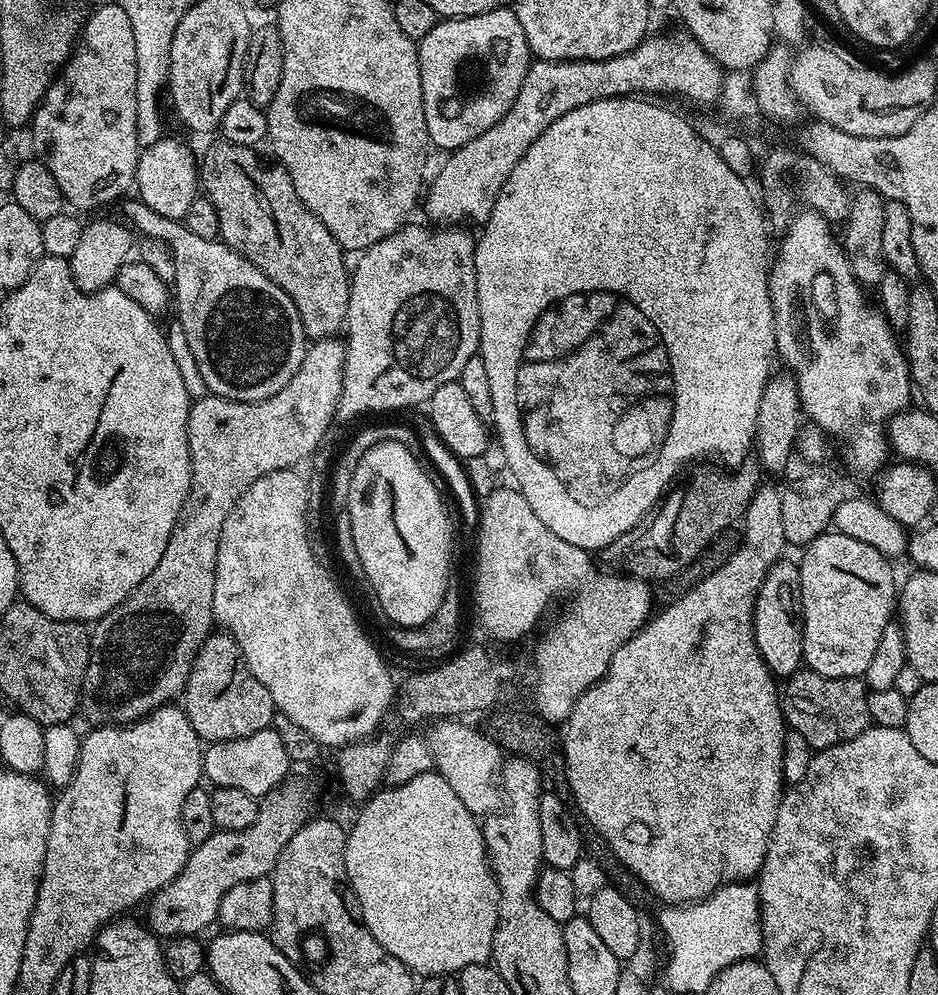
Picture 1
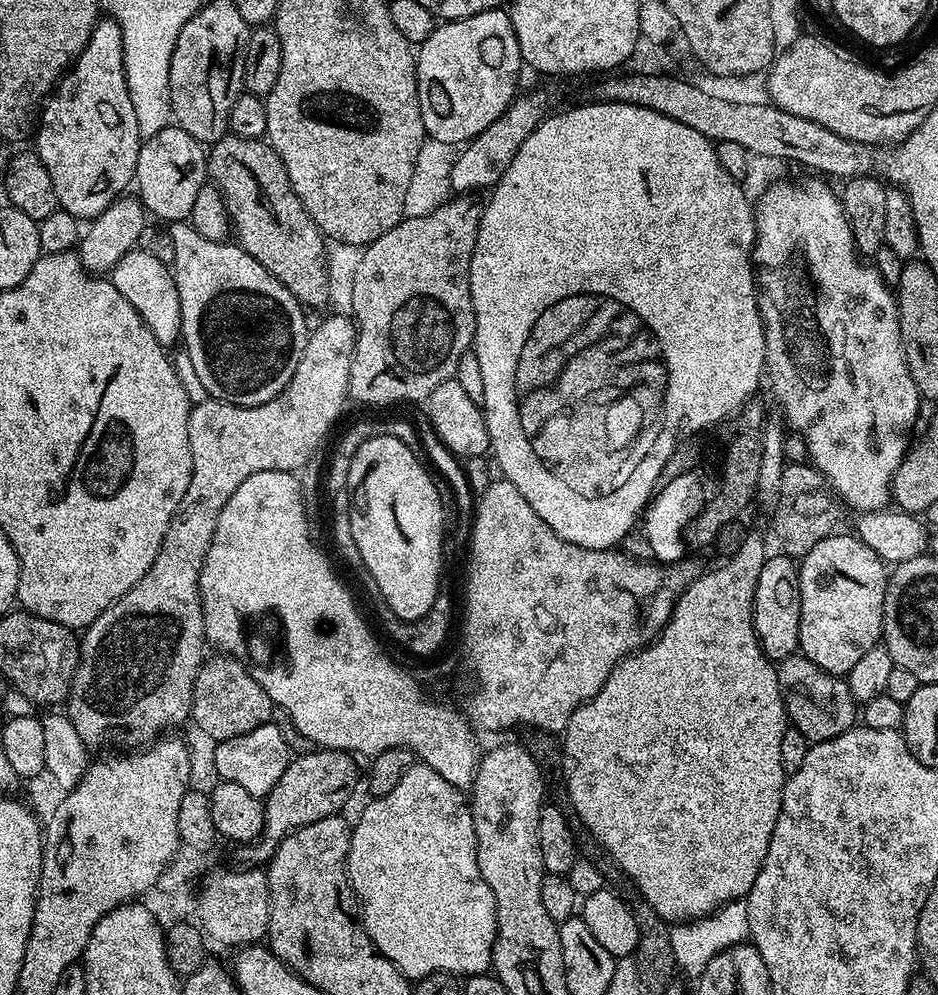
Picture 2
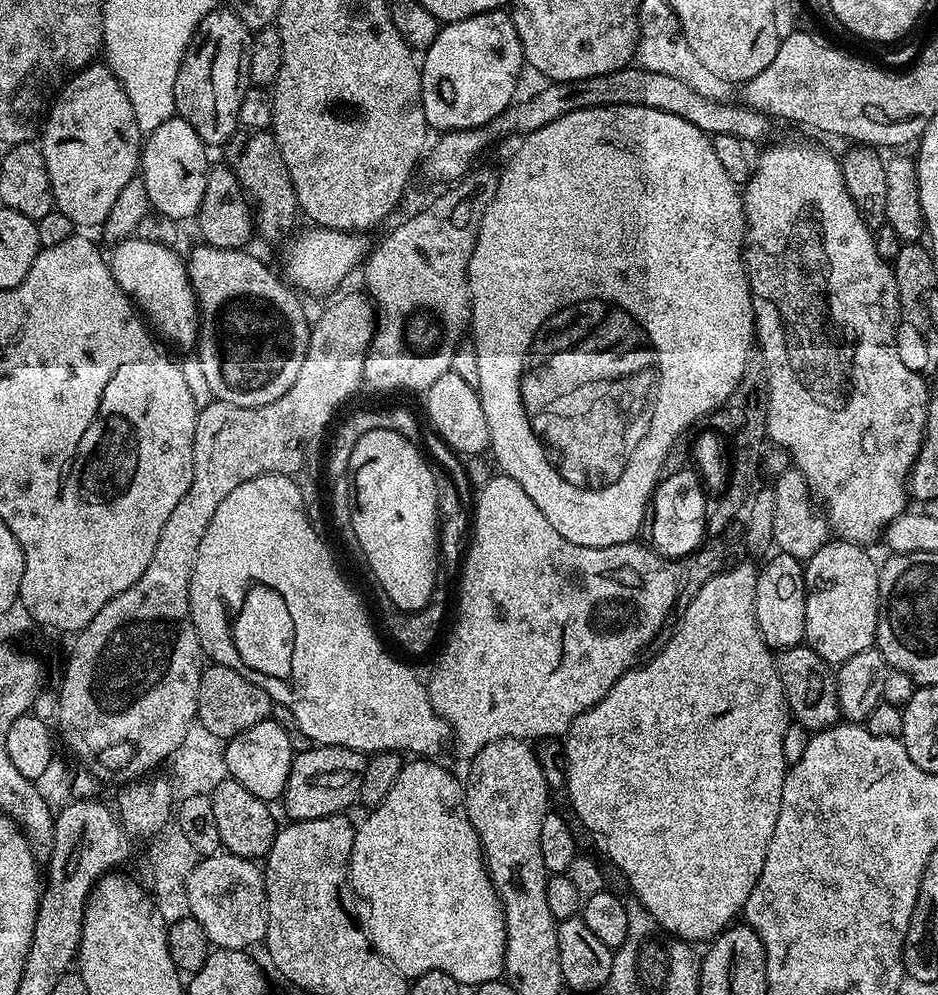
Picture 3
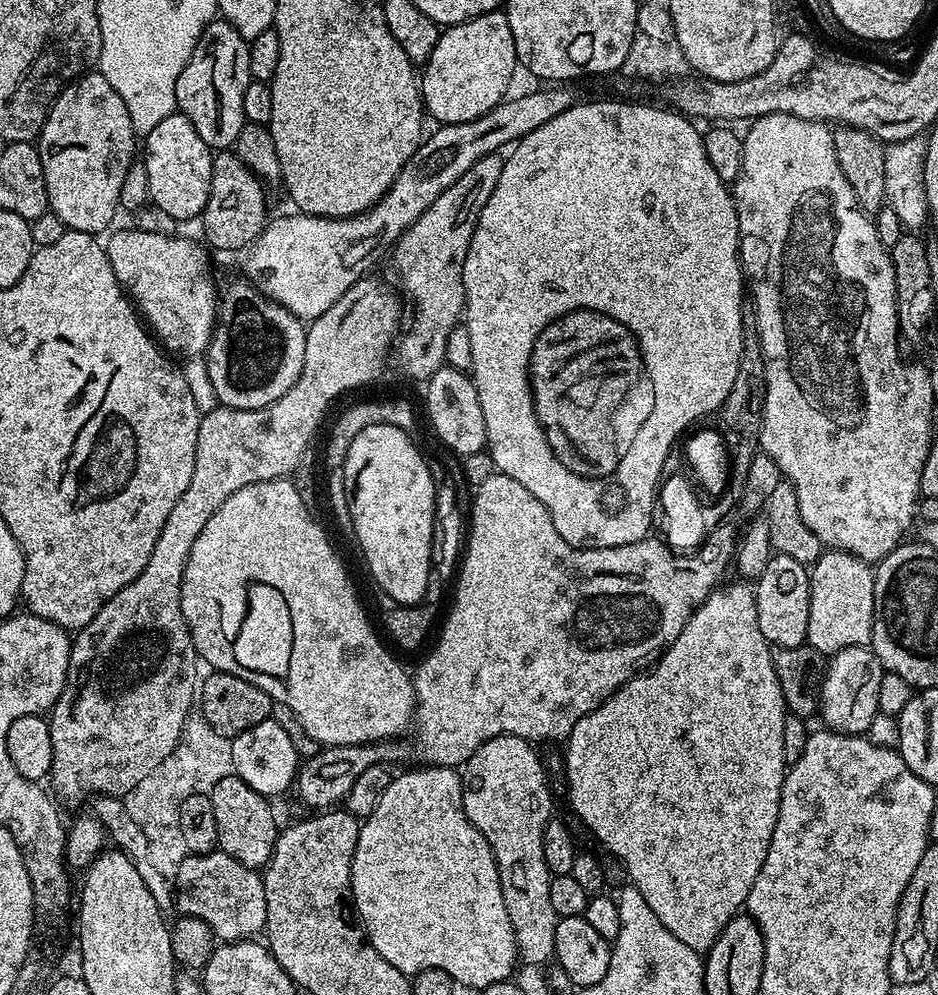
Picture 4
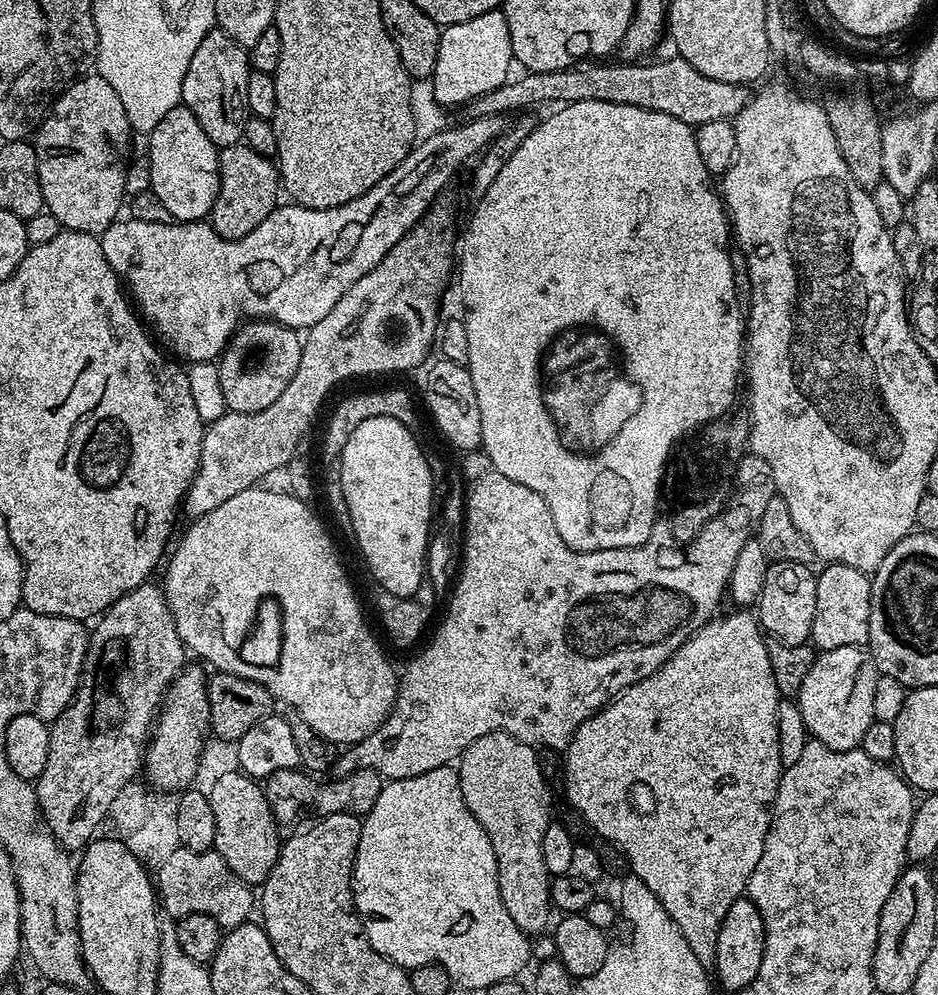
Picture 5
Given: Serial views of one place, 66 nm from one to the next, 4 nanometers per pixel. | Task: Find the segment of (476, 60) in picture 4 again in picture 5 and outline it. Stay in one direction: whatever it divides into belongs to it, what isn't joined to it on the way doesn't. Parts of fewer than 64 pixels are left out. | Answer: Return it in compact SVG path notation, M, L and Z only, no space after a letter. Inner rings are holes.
M503 11L487 12L478 18L470 18L470 22L447 25L440 33L438 62L430 77L432 96L444 108L456 108L459 104L471 105L479 96L508 83L510 79L508 71L511 68L514 68L514 57L510 42L510 26L506 22Z

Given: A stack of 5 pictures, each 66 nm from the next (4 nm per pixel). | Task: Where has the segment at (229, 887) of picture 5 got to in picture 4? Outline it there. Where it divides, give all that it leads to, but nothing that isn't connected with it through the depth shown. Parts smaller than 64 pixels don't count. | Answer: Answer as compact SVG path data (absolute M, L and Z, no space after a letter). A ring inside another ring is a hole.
M219 850L203 854L190 854L177 866L176 912L202 918L210 926L217 941L250 940L265 931L266 890L263 875L255 868L234 862L230 854Z

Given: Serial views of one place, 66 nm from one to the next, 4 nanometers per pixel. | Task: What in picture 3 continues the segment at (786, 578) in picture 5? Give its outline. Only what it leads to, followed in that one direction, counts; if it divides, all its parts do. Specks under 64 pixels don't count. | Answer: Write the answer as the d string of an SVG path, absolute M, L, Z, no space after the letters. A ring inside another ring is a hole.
M776 554L756 577L756 617L760 633L773 650L795 648L804 640L806 630L806 594L804 564L793 556Z

